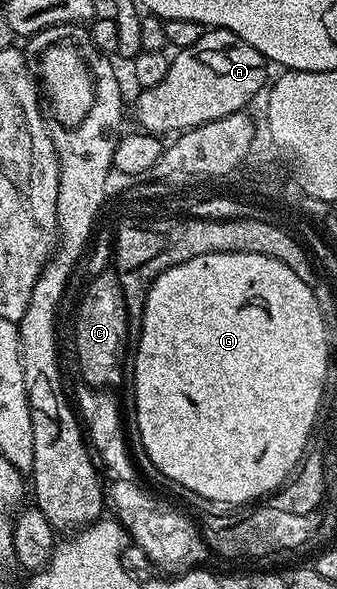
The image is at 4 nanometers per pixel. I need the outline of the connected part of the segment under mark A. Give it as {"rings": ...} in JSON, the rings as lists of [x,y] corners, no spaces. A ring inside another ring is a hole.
{"rings":[[[225,28],[206,30],[202,34],[202,38],[198,38],[198,42],[194,42],[194,46],[179,49],[175,55],[171,57],[166,70],[166,78],[162,78],[162,82],[158,82],[158,86],[143,89],[139,93],[141,96],[136,100],[136,120],[140,123],[137,125],[143,131],[153,134],[186,132],[189,128],[196,128],[200,124],[209,124],[235,112],[245,111],[249,107],[247,104],[260,91],[260,95],[265,91],[264,79],[267,78],[268,72],[264,69],[266,67],[264,56],[258,54],[258,50],[254,50],[254,46],[250,46],[250,42],[242,42],[242,38],[238,38],[238,34],[234,34],[230,30]]]}

